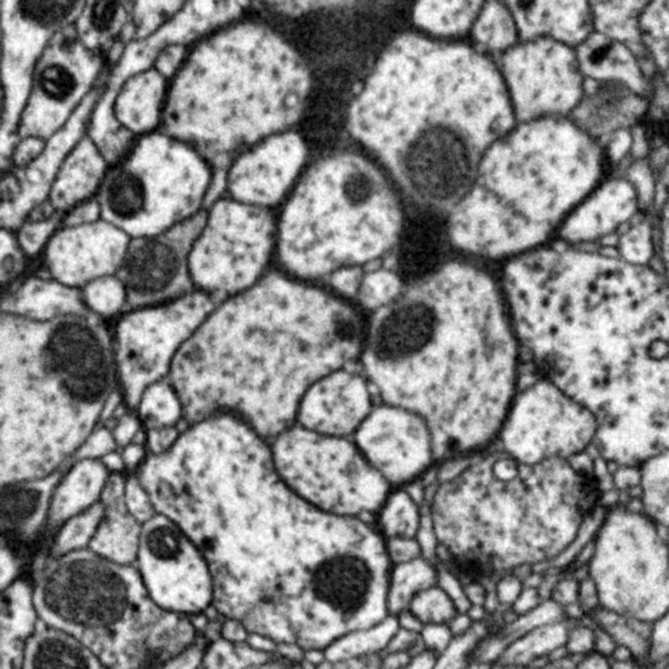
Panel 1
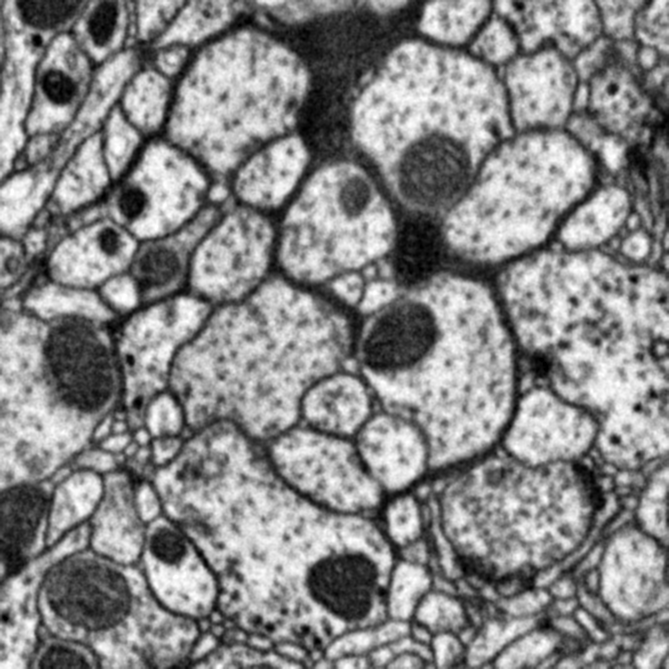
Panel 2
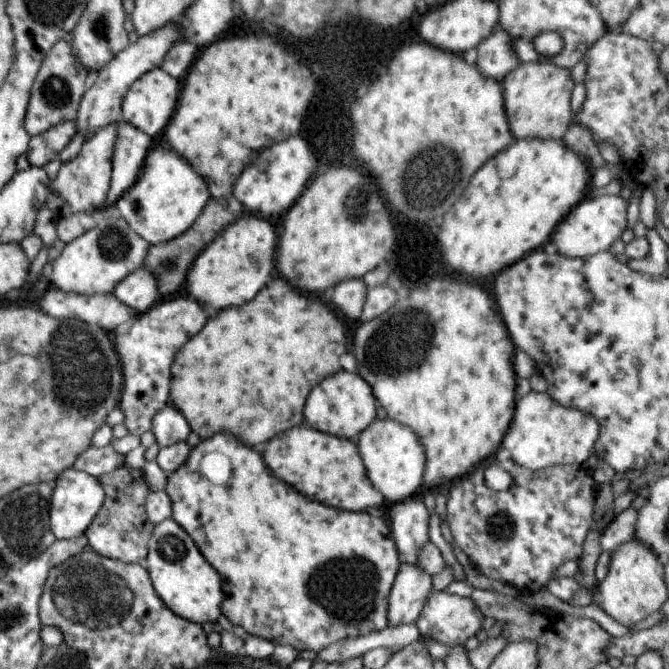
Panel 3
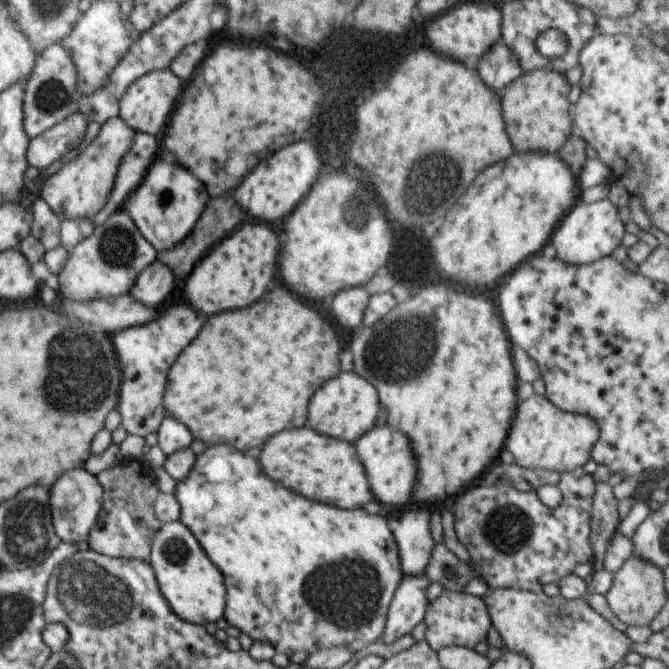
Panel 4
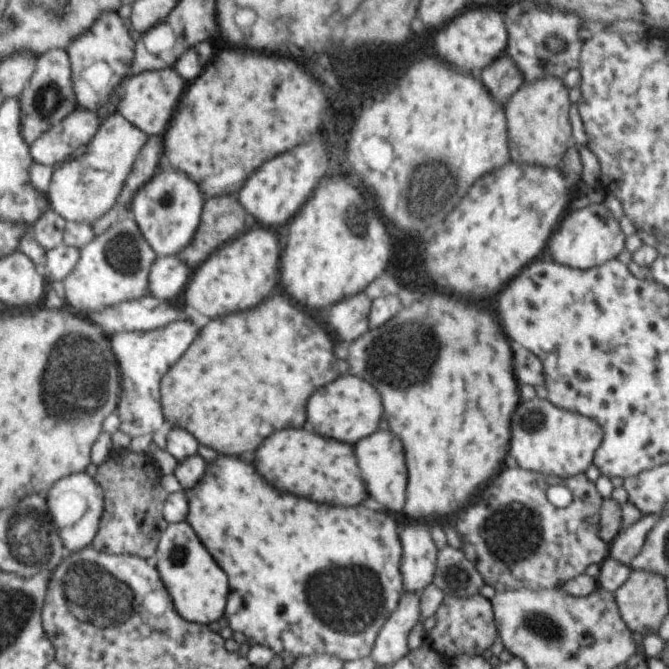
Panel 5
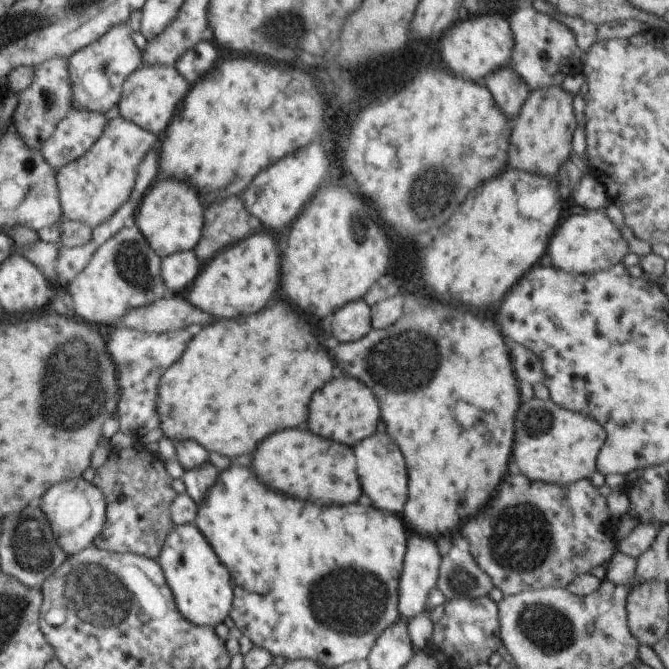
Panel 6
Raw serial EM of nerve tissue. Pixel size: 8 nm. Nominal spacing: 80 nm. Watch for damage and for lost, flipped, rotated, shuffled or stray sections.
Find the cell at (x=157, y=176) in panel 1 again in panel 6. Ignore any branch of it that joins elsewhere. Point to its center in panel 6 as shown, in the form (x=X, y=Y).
(x=172, y=218)

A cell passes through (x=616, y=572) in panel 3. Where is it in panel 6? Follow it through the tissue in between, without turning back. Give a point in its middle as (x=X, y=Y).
(x=649, y=606)

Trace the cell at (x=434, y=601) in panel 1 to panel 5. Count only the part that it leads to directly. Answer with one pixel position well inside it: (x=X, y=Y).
(x=464, y=625)

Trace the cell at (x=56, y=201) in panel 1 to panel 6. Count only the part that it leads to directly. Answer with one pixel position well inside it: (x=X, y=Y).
(x=93, y=188)

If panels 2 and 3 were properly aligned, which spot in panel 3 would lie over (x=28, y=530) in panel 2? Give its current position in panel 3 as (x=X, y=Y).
(x=28, y=530)

